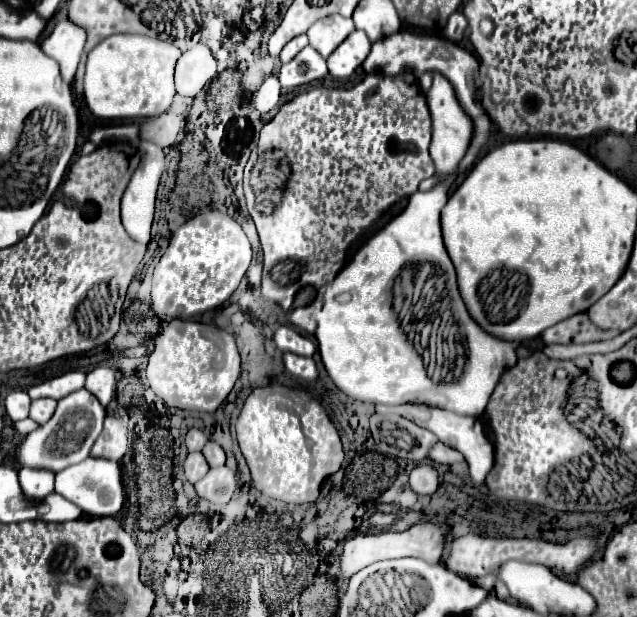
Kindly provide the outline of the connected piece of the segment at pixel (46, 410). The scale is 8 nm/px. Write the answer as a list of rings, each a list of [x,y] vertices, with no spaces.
[[[36,399],[32,401],[32,407],[30,407],[30,419],[34,419],[36,423],[46,423],[54,411],[56,411],[56,399]]]

